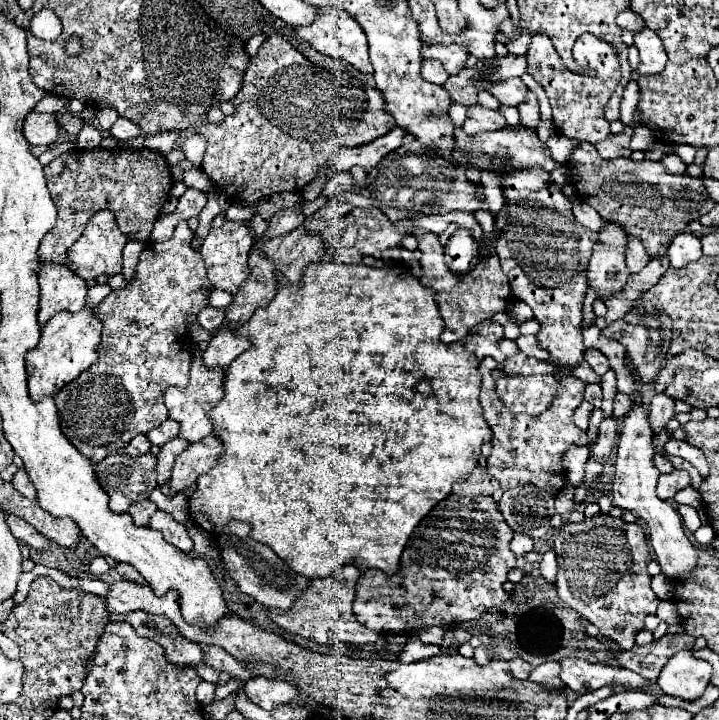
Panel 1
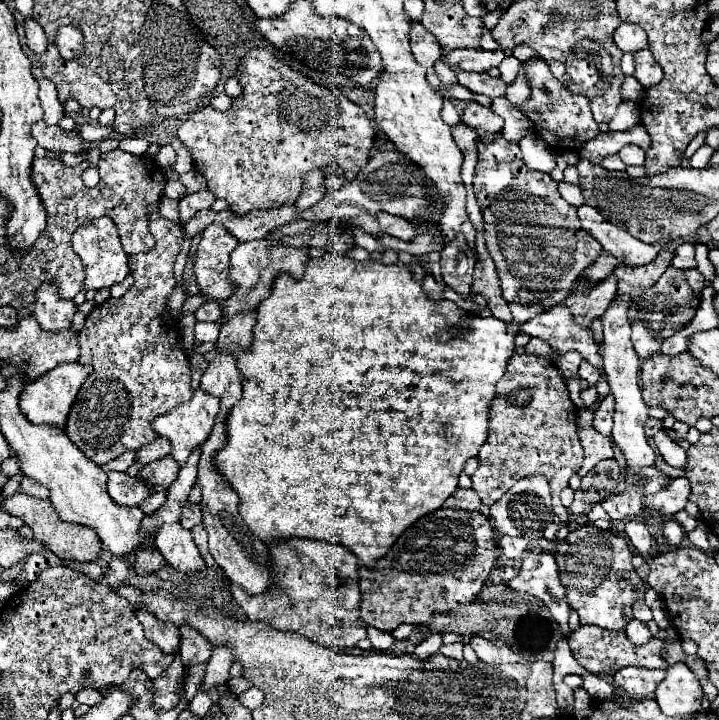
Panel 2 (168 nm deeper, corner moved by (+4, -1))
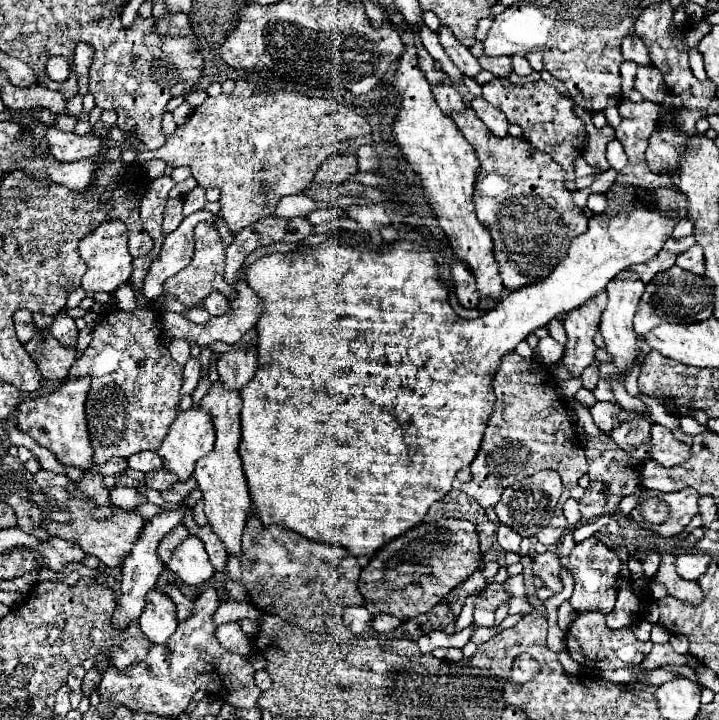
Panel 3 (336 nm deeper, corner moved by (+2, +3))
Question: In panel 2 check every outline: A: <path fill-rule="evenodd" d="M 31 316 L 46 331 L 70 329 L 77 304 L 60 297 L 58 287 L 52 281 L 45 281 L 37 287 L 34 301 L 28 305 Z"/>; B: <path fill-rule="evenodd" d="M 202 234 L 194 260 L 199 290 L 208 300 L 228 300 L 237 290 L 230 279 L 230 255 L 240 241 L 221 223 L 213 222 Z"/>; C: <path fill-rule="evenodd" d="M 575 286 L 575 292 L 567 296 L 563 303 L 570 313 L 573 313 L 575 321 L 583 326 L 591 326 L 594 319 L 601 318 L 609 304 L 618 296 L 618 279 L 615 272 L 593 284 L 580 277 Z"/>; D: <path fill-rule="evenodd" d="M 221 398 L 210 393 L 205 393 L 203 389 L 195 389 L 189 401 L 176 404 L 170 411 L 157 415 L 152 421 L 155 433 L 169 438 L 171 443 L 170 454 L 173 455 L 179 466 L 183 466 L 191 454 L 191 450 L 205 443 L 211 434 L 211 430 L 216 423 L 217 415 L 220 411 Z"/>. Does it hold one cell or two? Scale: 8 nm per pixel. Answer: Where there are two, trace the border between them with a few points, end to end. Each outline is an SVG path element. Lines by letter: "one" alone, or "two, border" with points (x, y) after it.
A: one
B: one
C: one
D: one

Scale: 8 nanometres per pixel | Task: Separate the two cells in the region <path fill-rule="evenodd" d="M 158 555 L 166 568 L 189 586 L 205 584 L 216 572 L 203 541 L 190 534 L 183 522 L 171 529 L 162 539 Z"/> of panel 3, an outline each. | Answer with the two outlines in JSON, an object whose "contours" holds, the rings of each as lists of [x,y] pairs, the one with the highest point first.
{"contours":[[[[179,523],[174,529],[171,529],[167,536],[165,536],[158,548],[158,555],[163,561],[163,564],[166,564],[173,556],[173,550],[182,543],[183,540],[189,537],[190,532],[187,530],[186,525]]],[[[189,534],[189,537],[173,550],[173,556],[166,563],[166,568],[189,586],[205,584],[216,572],[203,541],[194,534]]]]}

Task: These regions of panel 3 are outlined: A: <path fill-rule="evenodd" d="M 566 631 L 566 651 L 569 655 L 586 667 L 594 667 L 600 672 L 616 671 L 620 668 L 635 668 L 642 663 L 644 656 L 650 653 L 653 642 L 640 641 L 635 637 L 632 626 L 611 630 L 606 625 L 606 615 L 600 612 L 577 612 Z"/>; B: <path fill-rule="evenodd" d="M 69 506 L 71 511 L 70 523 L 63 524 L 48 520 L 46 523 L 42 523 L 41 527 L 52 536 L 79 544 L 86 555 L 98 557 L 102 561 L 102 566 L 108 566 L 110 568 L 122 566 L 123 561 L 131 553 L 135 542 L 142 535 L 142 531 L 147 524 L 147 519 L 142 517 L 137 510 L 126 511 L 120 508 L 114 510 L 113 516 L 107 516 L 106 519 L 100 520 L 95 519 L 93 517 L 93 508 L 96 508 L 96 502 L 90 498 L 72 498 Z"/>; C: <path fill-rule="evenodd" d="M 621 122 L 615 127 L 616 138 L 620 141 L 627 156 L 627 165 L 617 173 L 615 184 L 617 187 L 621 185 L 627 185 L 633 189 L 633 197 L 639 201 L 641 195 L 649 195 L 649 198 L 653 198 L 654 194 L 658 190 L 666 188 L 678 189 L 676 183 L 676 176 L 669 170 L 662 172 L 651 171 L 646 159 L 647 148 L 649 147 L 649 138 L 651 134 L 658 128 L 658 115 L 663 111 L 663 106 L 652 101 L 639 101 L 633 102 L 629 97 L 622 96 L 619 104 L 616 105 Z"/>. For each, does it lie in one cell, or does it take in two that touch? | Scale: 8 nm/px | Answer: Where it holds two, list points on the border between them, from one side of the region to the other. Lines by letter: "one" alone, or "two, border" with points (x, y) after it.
A: one
B: one
C: one

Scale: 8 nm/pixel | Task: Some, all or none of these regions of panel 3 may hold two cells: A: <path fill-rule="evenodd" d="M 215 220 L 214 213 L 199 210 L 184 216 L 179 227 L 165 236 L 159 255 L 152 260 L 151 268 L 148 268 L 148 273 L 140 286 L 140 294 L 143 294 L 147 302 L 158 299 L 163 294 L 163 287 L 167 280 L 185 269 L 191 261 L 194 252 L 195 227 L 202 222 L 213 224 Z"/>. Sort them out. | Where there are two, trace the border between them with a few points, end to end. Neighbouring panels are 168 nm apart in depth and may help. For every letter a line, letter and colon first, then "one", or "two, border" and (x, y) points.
A: one

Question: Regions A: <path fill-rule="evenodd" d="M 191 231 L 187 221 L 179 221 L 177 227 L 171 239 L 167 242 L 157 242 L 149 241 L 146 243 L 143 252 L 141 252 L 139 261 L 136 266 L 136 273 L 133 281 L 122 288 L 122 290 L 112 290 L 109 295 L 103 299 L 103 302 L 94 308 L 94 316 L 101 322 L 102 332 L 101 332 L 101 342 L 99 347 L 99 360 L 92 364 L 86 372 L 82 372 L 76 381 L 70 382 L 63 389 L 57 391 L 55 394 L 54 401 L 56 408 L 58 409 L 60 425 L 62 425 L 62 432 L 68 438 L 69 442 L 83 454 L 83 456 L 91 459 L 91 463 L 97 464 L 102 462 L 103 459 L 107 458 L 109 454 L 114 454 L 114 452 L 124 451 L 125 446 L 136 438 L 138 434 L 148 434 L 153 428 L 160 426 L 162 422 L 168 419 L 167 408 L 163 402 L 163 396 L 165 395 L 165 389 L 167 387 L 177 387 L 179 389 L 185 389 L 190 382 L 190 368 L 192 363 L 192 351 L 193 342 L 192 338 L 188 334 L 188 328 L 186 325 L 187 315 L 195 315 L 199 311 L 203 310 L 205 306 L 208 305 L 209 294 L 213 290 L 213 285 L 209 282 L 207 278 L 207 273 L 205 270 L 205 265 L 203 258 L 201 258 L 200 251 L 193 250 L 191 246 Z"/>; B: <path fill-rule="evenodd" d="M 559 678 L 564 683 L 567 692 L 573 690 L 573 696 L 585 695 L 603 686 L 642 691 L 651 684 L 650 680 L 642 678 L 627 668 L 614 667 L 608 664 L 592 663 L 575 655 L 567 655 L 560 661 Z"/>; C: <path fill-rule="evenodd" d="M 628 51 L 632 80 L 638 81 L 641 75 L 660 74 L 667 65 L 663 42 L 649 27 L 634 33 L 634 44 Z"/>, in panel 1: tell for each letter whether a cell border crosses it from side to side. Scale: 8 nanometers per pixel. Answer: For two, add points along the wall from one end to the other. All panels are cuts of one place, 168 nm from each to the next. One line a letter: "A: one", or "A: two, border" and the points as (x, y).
A: one
B: one
C: two, border (633, 45), (636, 47), (640, 59), (637, 67), (637, 72), (640, 75)

